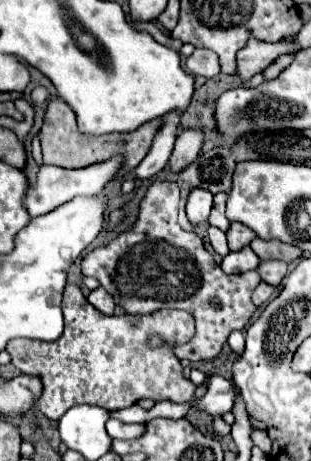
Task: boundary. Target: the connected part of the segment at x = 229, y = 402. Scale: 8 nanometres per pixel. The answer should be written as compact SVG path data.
M213 374L213 376L209 376L207 394L195 404L195 408L205 410L211 416L217 416L223 412L231 412L235 398L237 398L237 392L235 392L235 386L231 384L231 380Z

